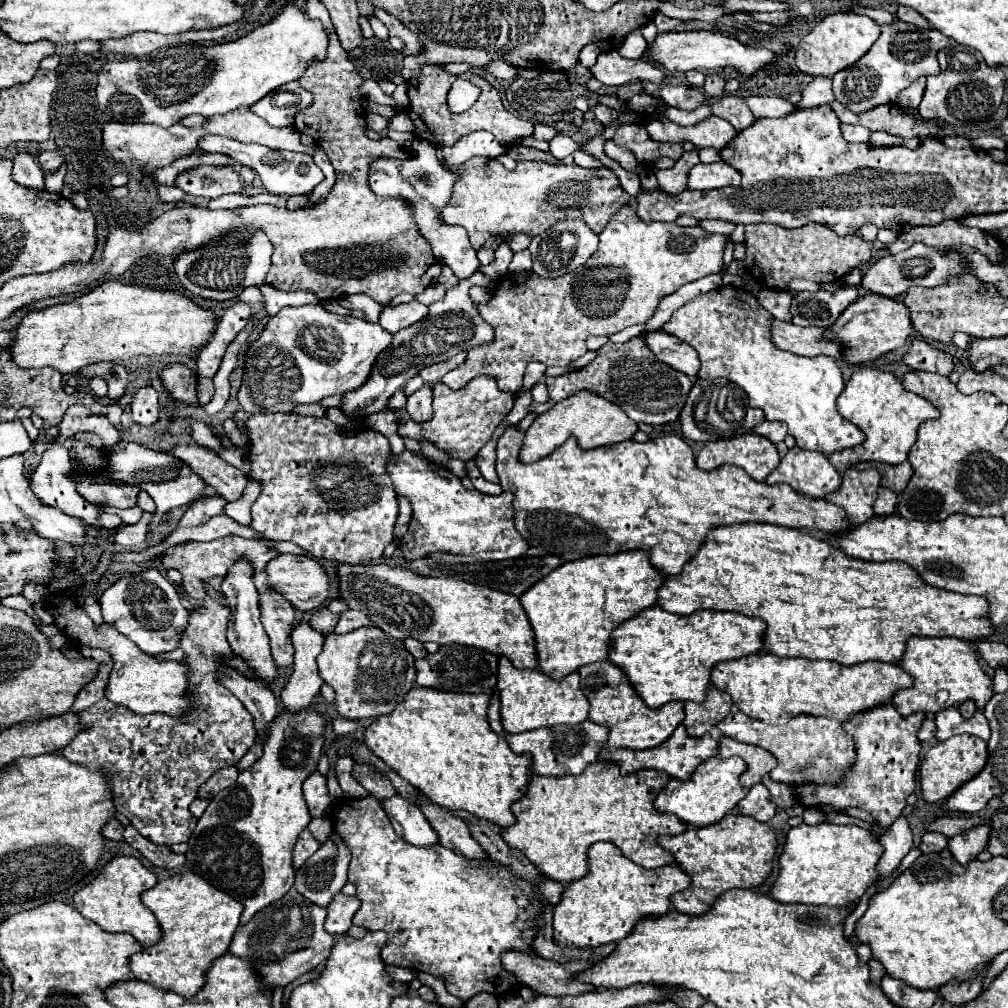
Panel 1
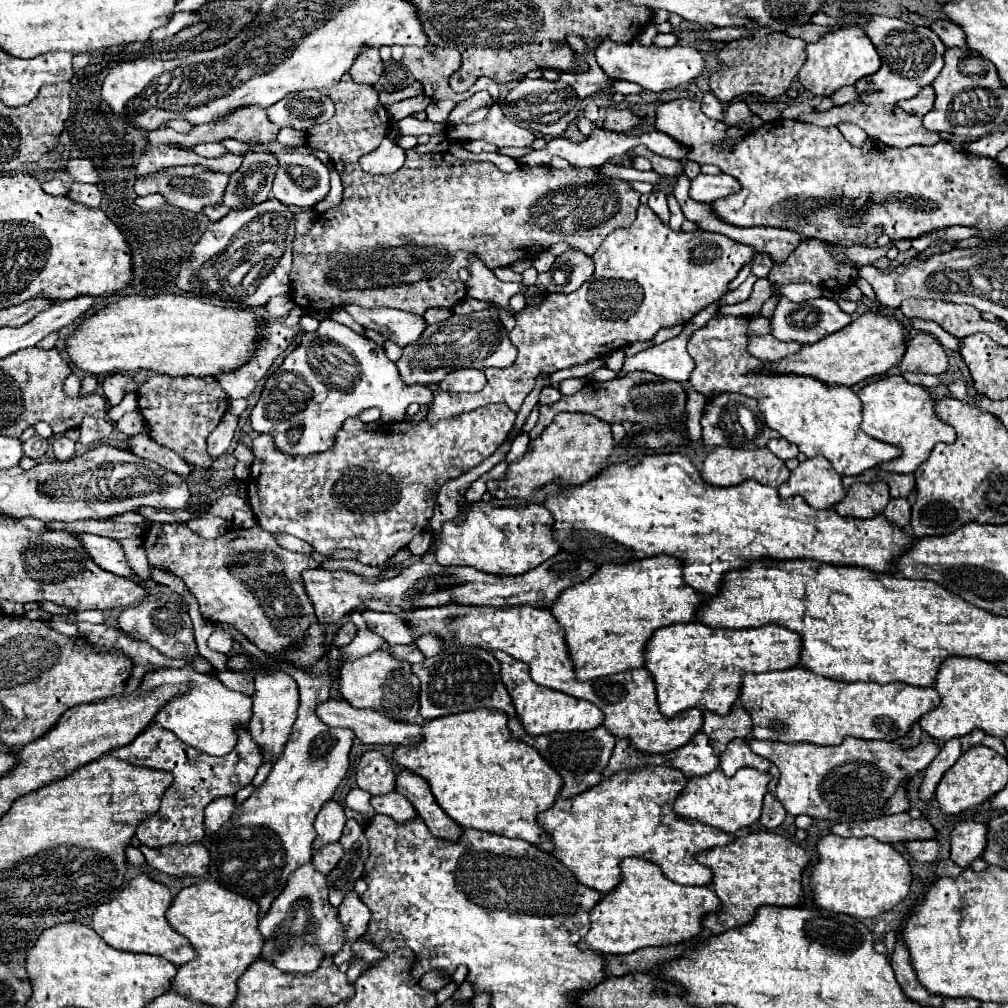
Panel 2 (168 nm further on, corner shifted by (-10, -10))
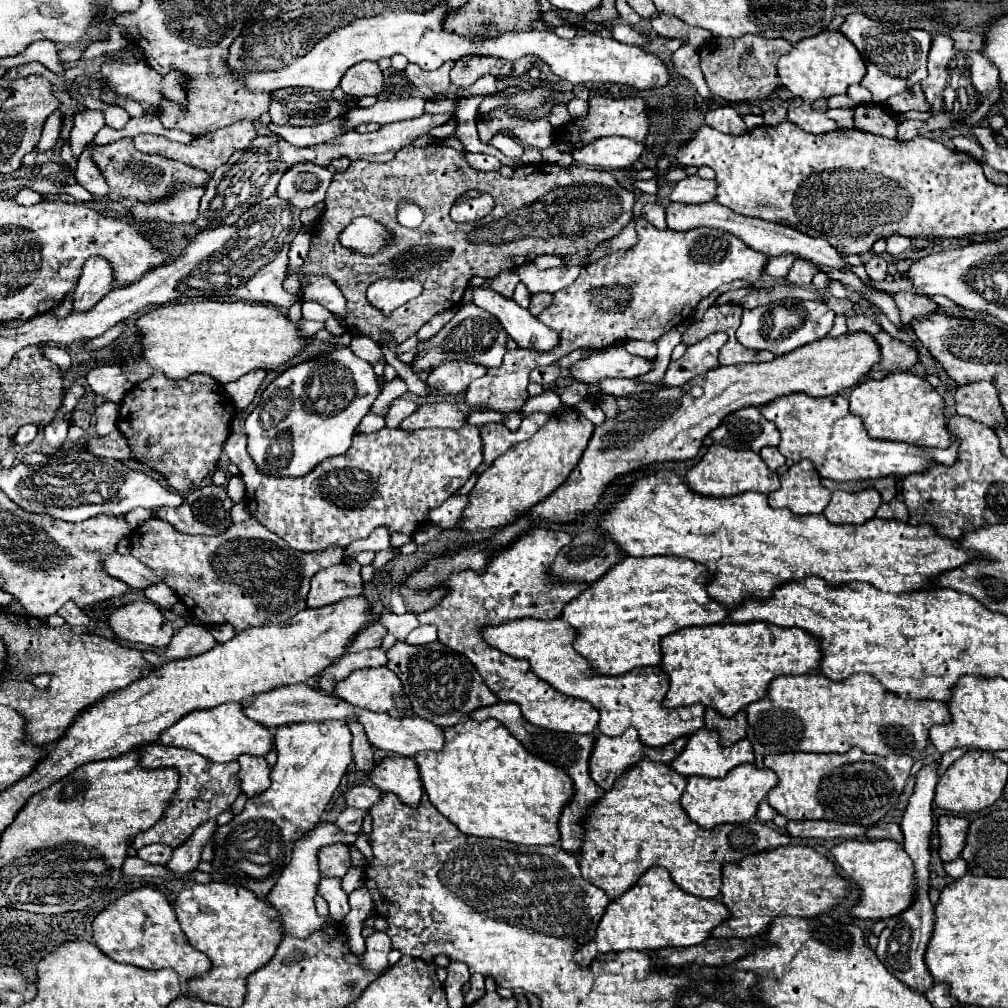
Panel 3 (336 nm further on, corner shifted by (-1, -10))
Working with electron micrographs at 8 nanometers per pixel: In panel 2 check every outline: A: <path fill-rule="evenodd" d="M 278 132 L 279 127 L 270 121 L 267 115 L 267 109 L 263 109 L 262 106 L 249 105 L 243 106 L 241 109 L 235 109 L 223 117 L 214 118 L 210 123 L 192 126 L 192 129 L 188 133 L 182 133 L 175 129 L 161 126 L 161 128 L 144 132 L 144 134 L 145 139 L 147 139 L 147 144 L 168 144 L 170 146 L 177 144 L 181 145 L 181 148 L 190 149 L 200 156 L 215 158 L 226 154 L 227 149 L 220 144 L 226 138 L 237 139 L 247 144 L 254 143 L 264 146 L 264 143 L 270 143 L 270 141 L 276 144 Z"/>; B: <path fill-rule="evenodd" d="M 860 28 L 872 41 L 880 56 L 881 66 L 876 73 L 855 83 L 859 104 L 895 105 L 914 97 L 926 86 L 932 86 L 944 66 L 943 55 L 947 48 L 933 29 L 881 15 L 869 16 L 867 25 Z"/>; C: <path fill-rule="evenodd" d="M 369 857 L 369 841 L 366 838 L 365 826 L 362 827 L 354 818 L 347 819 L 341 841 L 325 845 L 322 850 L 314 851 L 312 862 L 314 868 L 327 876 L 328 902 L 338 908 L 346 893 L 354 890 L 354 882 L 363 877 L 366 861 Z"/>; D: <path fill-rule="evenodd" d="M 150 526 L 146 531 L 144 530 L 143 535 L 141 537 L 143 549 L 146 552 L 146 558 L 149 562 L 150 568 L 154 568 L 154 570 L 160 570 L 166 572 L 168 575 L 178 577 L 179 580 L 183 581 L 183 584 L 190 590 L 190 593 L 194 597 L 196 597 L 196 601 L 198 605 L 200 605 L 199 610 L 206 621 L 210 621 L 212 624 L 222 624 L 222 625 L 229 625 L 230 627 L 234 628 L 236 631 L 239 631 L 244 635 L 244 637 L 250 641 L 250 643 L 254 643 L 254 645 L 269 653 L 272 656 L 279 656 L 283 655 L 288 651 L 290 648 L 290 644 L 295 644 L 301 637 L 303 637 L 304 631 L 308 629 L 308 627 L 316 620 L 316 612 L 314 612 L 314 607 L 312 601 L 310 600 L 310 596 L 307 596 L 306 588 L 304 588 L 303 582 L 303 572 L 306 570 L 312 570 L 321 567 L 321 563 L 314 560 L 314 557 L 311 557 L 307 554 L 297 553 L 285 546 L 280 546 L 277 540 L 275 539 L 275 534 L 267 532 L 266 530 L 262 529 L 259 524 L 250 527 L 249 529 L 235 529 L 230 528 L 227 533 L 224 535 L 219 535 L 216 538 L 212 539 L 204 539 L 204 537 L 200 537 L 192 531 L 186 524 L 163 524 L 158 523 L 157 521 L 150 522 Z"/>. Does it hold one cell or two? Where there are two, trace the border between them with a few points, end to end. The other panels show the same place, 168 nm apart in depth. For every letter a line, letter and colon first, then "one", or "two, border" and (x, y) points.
A: two, border (219, 142), (203, 142), (189, 148)
B: one
C: two, border (340, 842), (344, 853), (337, 865), (326, 875)
D: one

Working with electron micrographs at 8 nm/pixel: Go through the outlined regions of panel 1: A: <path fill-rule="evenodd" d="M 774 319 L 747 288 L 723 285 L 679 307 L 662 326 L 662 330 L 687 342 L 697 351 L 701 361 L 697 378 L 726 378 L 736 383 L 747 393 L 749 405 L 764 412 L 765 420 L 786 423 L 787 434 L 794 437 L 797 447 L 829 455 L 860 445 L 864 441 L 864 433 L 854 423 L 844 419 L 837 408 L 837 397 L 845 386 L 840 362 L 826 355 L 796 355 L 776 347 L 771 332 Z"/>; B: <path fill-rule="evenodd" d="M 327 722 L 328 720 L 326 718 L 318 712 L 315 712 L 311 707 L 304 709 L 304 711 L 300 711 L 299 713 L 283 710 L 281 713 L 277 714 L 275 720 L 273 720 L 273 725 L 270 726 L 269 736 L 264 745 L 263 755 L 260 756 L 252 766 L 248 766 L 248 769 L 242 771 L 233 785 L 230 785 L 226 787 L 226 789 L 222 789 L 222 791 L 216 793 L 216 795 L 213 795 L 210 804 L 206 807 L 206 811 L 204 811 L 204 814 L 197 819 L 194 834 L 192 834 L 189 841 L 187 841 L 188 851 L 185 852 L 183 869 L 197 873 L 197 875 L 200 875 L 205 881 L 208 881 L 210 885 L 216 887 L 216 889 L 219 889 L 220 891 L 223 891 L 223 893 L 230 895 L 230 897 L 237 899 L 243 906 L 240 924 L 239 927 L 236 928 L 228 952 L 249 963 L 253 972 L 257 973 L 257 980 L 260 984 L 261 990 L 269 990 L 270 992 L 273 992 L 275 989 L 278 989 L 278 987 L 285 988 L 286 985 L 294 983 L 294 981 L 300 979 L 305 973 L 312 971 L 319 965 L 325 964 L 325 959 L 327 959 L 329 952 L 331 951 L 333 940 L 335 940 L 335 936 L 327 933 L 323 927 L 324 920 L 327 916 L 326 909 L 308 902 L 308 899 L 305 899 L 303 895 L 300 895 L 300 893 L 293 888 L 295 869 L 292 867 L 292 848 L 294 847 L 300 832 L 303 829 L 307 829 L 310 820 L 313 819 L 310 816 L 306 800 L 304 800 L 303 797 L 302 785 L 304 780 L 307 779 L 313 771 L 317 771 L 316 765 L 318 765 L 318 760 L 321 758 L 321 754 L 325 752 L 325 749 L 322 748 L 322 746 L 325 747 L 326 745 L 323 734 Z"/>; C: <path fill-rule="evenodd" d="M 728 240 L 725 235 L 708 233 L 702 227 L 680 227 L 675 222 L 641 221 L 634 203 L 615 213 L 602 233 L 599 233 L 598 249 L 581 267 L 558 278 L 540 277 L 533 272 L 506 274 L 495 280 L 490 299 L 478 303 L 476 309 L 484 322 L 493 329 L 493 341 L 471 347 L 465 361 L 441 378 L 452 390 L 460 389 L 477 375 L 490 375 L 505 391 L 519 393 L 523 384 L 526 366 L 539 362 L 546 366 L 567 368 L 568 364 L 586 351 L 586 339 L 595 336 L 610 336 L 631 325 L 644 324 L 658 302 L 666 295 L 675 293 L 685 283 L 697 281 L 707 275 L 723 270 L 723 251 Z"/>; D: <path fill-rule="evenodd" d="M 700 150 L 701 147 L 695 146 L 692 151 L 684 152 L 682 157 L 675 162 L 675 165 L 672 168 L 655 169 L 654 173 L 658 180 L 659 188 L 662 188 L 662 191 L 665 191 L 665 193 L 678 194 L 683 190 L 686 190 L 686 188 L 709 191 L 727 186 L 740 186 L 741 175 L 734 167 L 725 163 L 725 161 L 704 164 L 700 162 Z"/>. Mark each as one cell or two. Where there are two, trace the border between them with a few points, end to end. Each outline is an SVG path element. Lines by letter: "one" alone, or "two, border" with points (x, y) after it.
A: one
B: two, border (292, 888), (281, 898), (275, 900), (239, 926)
C: one
D: two, border (701, 162), (698, 162), (687, 174), (687, 187)

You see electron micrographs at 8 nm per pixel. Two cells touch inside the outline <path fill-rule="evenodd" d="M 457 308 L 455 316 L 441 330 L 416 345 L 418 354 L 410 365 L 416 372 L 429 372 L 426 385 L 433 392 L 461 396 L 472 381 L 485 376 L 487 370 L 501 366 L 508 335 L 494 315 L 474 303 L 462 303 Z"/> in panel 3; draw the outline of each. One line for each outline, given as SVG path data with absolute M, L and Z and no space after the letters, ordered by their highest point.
M462 303L457 308L455 316L441 330L416 345L418 354L410 362L416 372L430 372L442 362L451 361L474 363L487 370L501 366L508 335L498 319L474 303Z
M463 361L442 362L430 370L426 385L433 392L444 392L454 396L463 395L472 381L487 374L487 368L482 365Z

